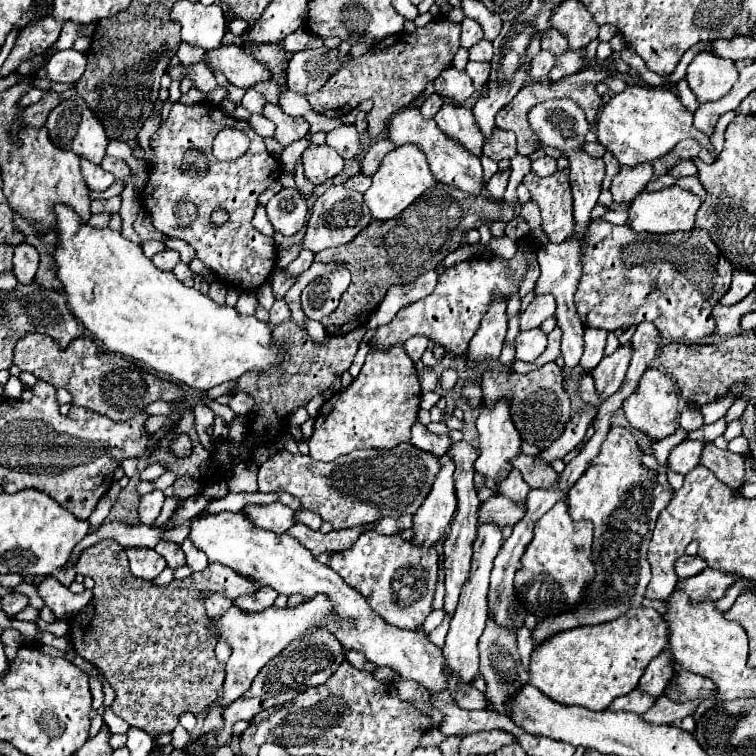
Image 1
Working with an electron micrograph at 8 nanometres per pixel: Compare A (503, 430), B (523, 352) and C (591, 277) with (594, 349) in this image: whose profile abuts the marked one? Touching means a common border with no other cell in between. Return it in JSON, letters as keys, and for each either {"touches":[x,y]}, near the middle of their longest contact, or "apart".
{"A":"apart","B":"apart","C":{"touches":[596,327]}}

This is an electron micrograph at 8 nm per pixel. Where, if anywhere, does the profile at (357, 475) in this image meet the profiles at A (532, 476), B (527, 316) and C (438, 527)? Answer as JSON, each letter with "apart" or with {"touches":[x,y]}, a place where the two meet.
{"A":"apart","B":"apart","C":{"touches":[430,487]}}

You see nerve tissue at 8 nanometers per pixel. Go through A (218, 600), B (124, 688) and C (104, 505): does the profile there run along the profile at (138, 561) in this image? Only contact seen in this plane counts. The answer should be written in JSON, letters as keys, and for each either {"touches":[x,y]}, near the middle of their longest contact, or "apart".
{"A":"apart","B":{"touches":[130,571]},"C":"apart"}

